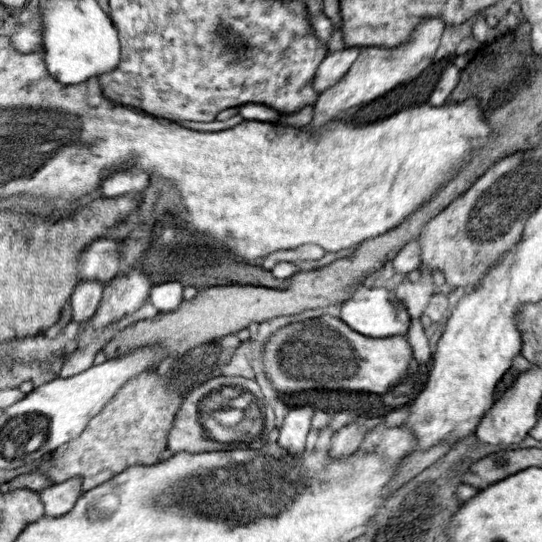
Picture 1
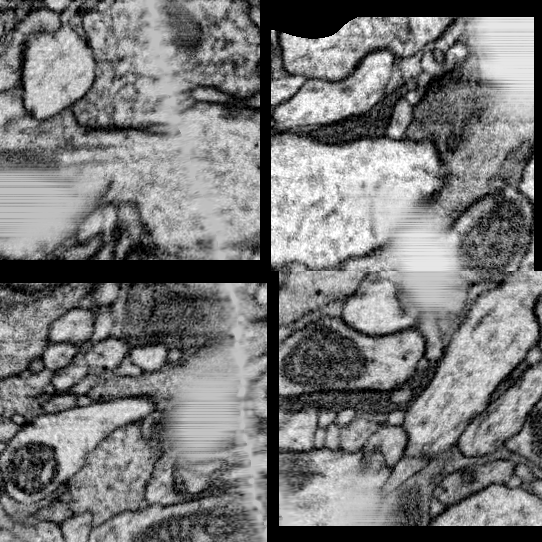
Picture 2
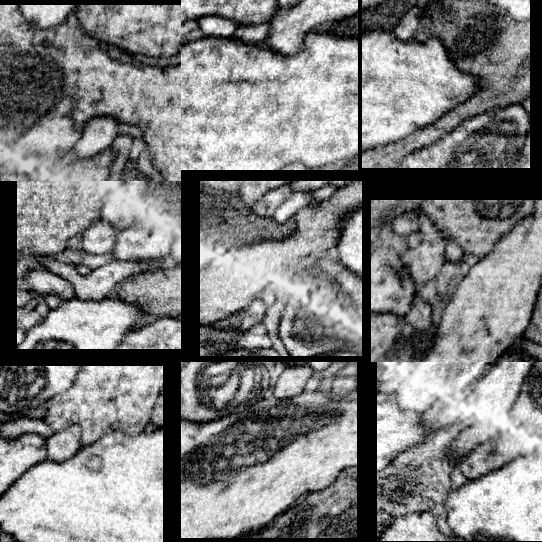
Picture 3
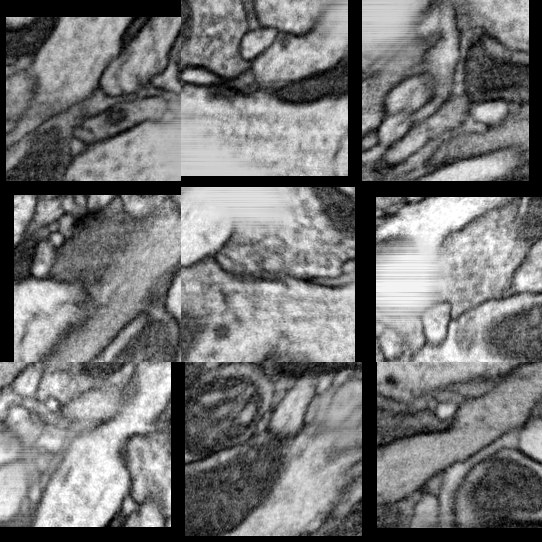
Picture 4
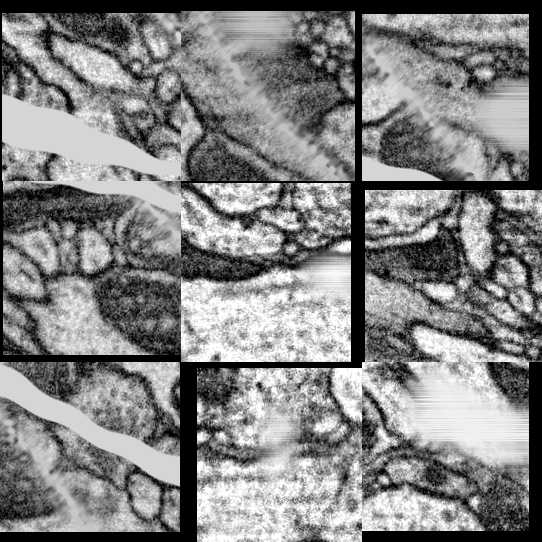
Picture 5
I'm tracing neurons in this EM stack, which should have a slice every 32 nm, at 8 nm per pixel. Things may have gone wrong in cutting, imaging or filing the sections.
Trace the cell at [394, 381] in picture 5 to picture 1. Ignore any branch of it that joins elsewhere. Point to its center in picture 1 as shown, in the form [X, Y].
[504, 428]

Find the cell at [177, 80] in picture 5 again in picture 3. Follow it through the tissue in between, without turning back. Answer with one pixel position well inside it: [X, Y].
[425, 261]

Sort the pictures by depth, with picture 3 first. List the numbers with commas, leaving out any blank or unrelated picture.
3, 1, 2, 4, 5

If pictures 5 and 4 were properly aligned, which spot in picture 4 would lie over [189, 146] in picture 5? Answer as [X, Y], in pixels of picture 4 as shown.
[180, 315]

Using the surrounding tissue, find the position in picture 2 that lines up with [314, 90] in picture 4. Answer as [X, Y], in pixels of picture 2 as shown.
[349, 133]

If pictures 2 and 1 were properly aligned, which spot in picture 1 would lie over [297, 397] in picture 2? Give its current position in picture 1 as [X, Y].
[293, 391]

